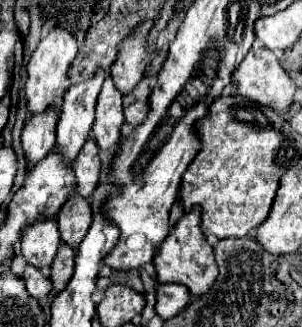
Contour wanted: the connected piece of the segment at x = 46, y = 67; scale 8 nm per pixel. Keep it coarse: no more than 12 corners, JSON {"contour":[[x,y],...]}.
{"contour":[[53,27],[27,65],[31,115],[55,109],[71,85],[77,41]]}

